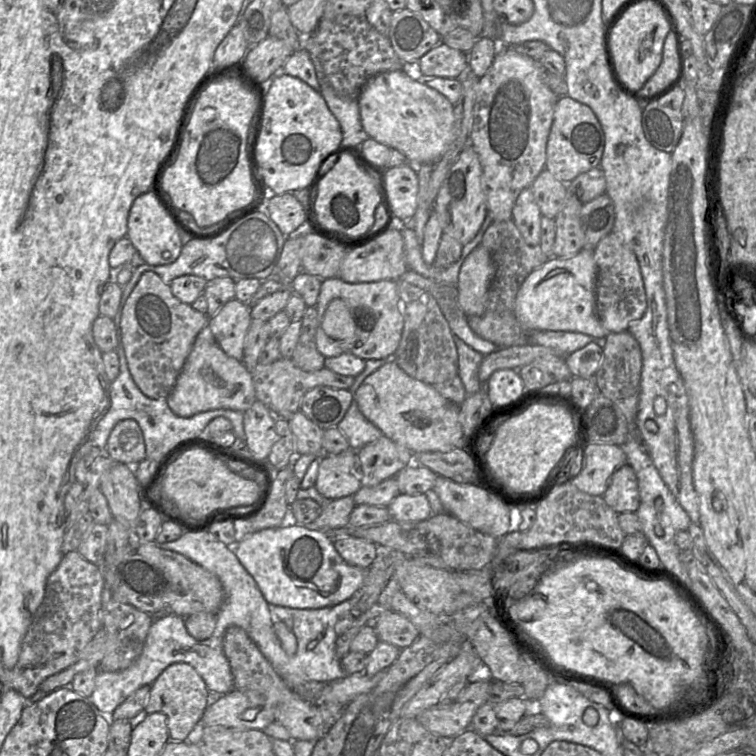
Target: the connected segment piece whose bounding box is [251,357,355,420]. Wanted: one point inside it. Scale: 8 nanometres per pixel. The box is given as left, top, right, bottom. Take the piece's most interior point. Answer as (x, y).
(280, 385)

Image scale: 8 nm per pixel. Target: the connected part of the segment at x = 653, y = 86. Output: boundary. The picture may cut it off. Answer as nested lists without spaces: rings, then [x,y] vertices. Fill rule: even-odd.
[[[669,31],[664,42],[661,64],[645,85],[640,90],[637,90],[638,94],[651,95],[658,92],[675,79],[677,71],[678,52],[675,36],[673,32]]]

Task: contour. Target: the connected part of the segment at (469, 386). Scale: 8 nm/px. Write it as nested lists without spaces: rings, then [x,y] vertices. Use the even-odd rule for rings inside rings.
[[[454,336],[454,341],[458,353],[458,375],[466,394],[473,395],[484,387],[478,377],[479,367],[484,356],[456,336]]]

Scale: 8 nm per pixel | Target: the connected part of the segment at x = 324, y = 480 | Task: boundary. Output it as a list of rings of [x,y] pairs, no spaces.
[[[348,449],[340,454],[322,454],[314,487],[328,500],[354,495],[361,487],[360,463],[357,450]]]

